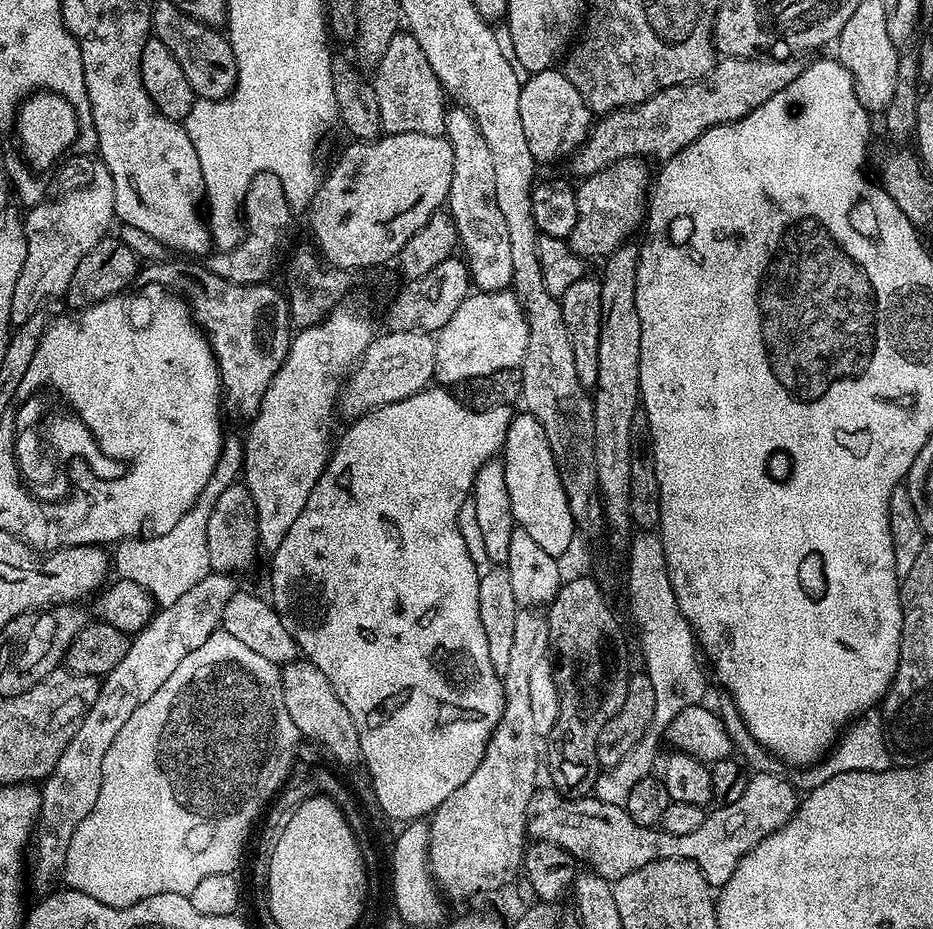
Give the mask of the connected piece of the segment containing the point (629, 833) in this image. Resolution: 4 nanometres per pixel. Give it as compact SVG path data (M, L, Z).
M775 771L756 772L749 775L746 790L742 790L742 798L738 798L738 802L713 807L711 809L713 812L709 811L705 815L702 826L698 826L698 830L690 830L690 834L670 834L656 826L644 827L639 820L627 812L623 803L600 800L595 794L588 794L588 796L580 794L573 798L571 795L561 794L556 790L549 790L550 792L537 790L532 793L532 801L528 803L527 835L533 841L549 840L550 843L557 844L559 848L567 848L573 857L579 861L585 860L588 863L585 865L589 869L599 872L600 877L609 882L626 878L626 874L650 862L689 860L698 865L713 889L719 890L726 882L730 882L730 878L738 864L742 862L744 855L754 846L758 846L762 838L774 834L783 824L787 824L789 818L796 813L798 795L796 796L790 781L776 775Z

